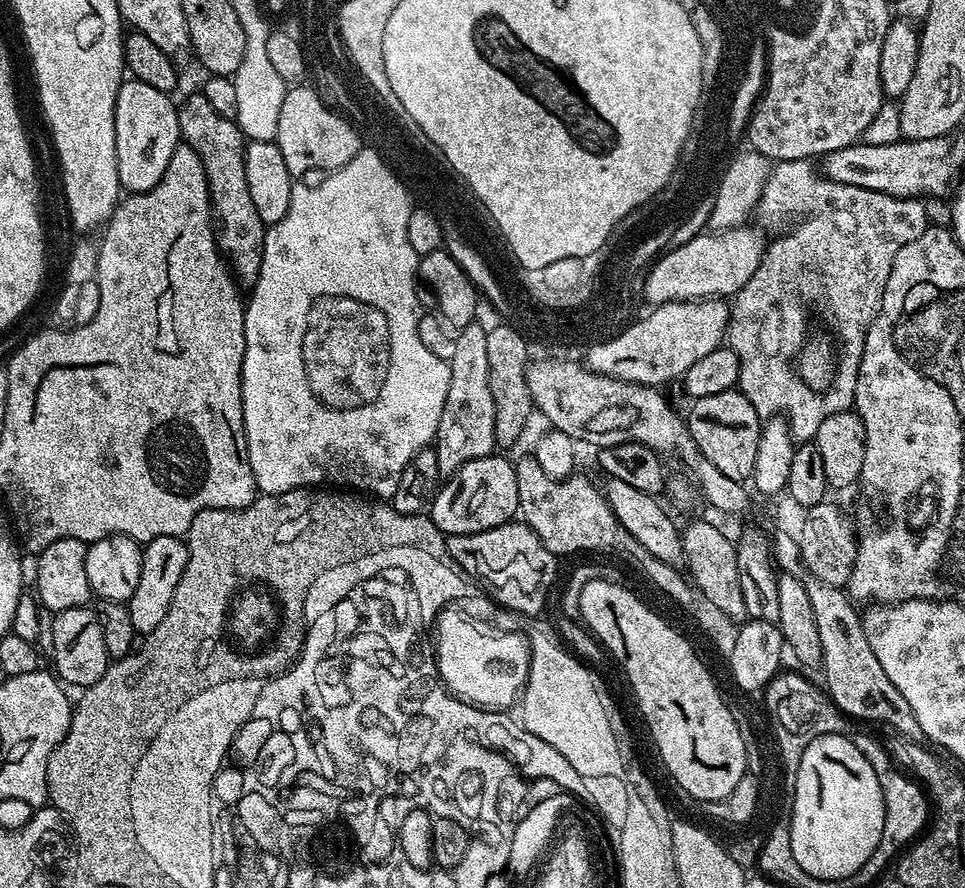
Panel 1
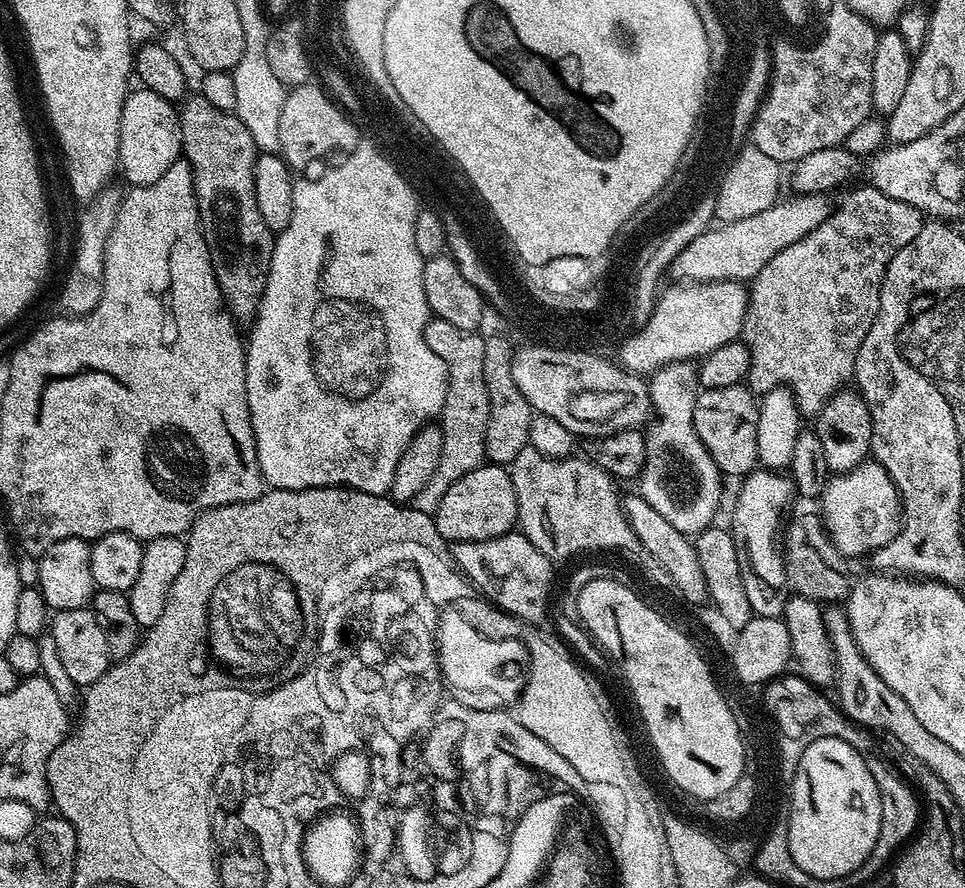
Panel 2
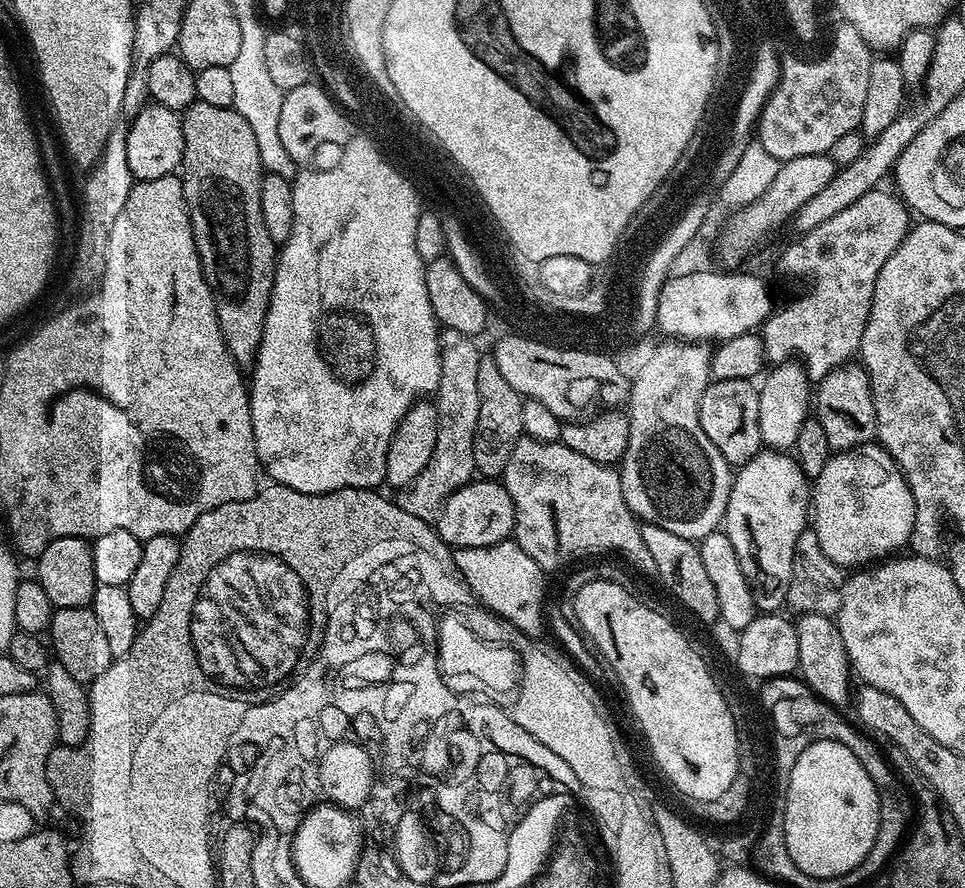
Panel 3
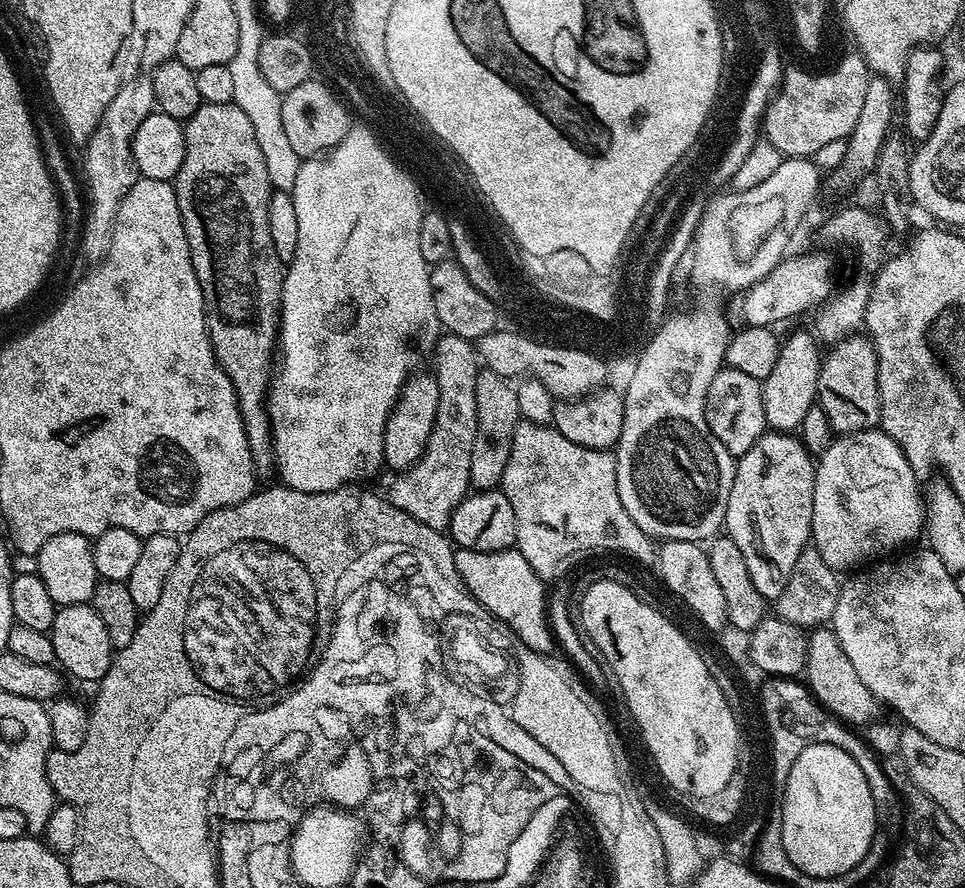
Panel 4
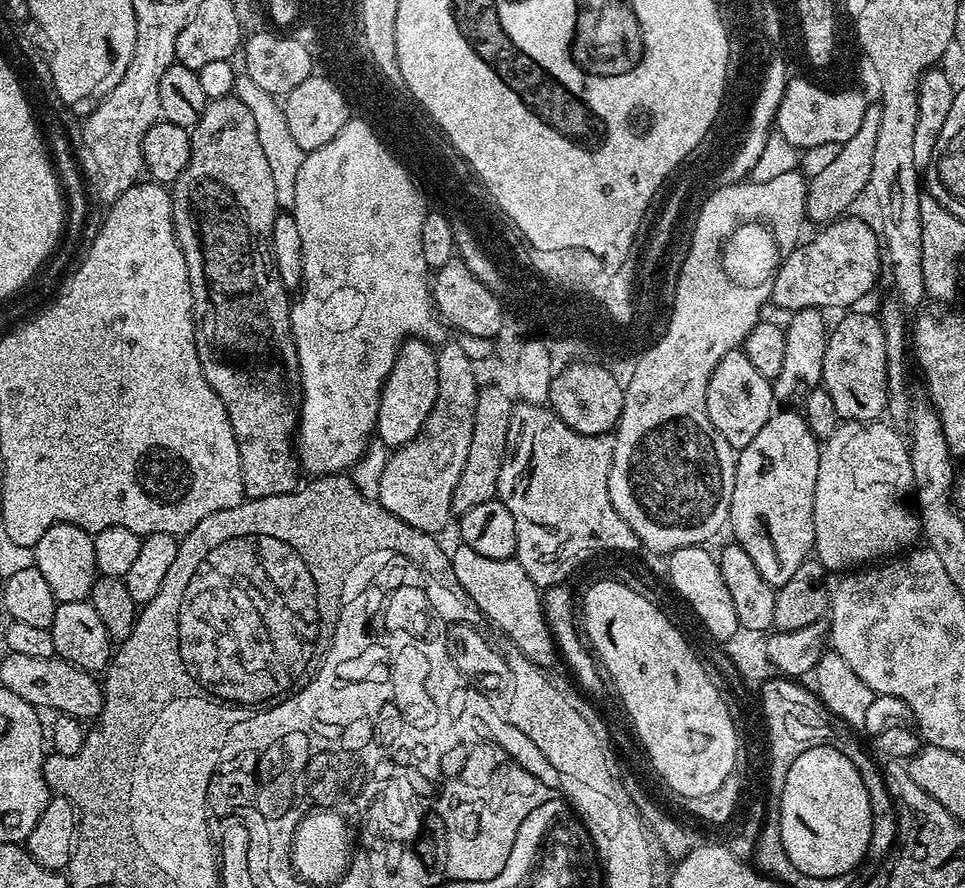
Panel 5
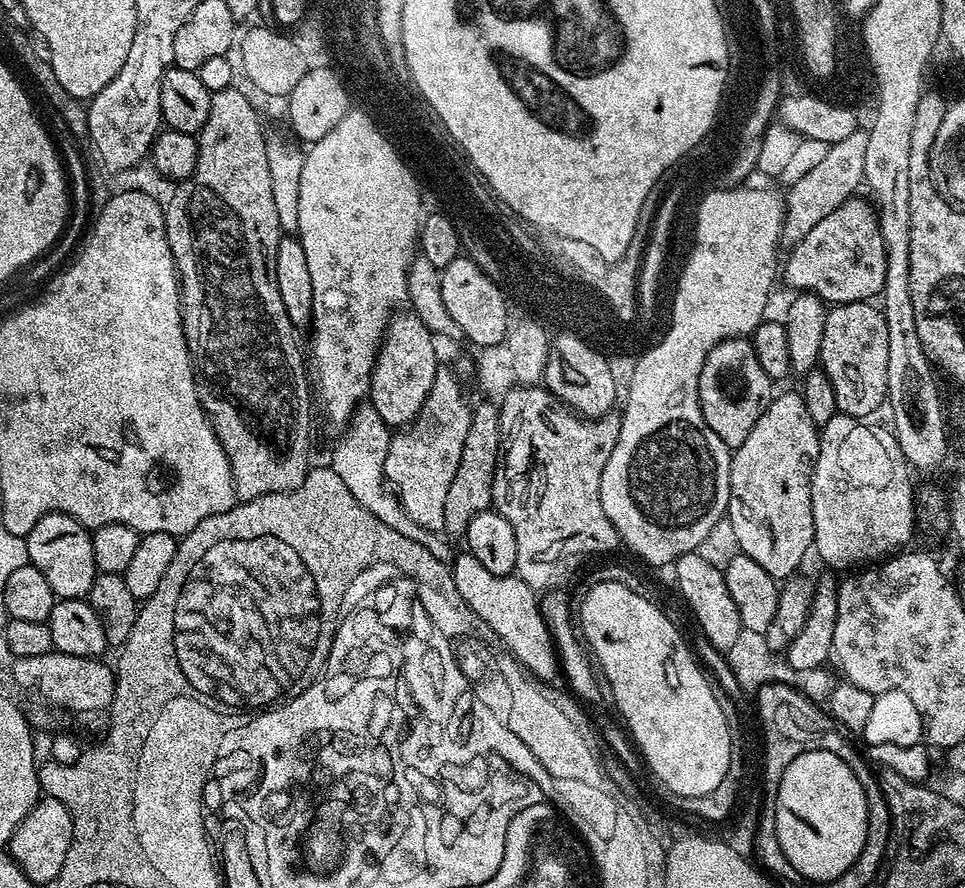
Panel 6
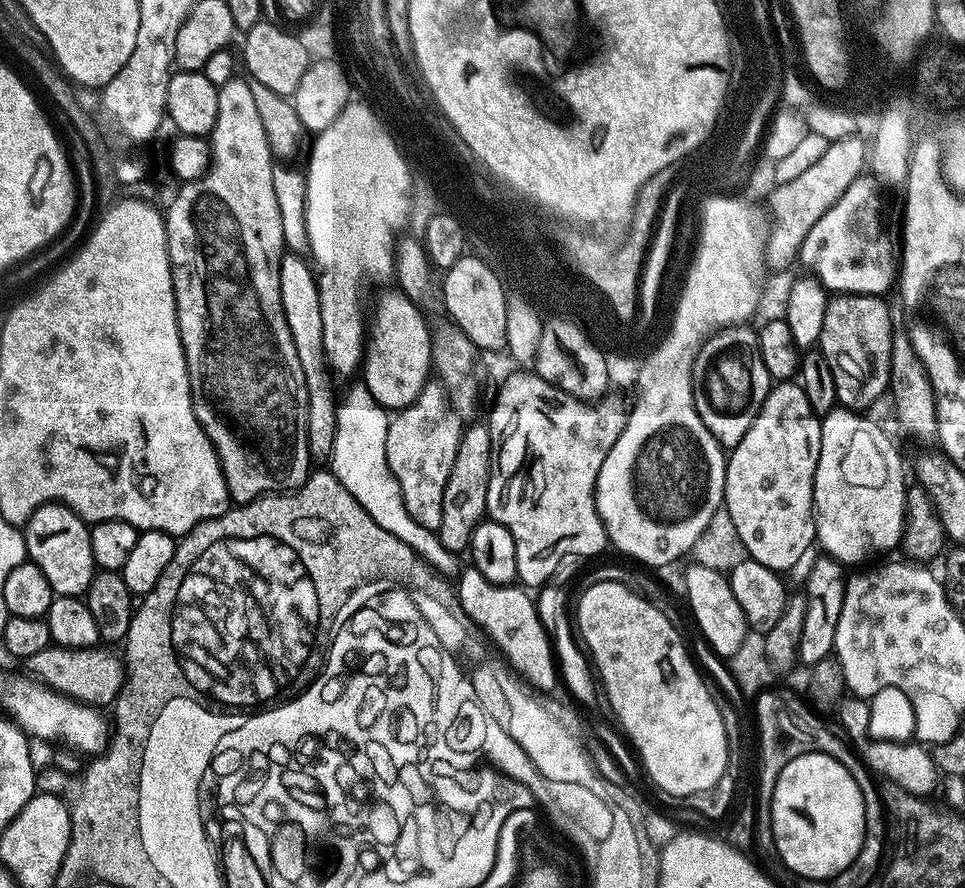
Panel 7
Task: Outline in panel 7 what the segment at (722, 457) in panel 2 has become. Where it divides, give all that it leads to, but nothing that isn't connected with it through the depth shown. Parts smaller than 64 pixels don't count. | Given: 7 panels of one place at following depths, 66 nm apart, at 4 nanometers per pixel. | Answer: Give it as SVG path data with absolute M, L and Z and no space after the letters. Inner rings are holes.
M748 326L721 328L713 332L700 345L696 360L692 363L692 397L696 413L698 418L702 418L706 430L710 430L712 437L725 450L736 448L745 434L752 431L752 424L760 413L764 399L772 391L773 383L773 378L766 370L766 366L762 366L762 354L758 350L758 335L753 329L751 332Z

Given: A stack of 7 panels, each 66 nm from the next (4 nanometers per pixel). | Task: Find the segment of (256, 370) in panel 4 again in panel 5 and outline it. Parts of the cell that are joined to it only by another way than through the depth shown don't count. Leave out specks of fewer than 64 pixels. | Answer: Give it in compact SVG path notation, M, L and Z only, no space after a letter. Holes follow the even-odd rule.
M236 95L223 96L217 100L209 100L202 118L190 129L192 141L190 142L190 162L186 170L171 185L172 194L172 225L180 243L182 254L186 258L186 270L190 274L190 290L192 291L192 320L196 324L196 349L198 362L202 366L202 374L206 382L222 398L228 411L230 426L238 444L238 454L242 462L242 486L245 497L257 500L267 496L277 496L287 492L295 492L301 483L302 469L298 459L298 393L300 391L300 367L296 343L292 341L292 310L290 307L290 292L285 288L282 278L276 269L276 259L272 256L272 227L278 211L276 191L274 190L274 177L270 175L270 165L258 142L258 130L254 127L254 117L250 109L242 106Z

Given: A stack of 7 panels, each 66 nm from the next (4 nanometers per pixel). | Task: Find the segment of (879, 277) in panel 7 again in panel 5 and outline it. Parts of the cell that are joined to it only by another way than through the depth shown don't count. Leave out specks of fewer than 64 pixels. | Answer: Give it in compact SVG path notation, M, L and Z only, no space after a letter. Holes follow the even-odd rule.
M852 215L825 223L813 240L805 239L784 257L772 283L773 305L788 308L789 313L803 308L848 310L859 305L856 303L875 286L880 276L882 241L873 225L871 228L866 221Z

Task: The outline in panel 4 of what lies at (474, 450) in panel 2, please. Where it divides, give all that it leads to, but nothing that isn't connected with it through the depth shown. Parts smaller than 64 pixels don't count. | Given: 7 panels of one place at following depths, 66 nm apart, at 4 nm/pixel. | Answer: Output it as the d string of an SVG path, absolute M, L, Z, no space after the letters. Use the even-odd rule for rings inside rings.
M441 335L436 341L435 356L434 375L440 401L430 442L426 442L422 458L395 477L396 481L386 496L394 506L398 506L398 510L406 510L410 518L418 518L418 522L426 522L426 526L444 530L456 507L470 492L470 450L474 450L474 434L478 430L474 382L482 368L478 363L477 345L461 336Z

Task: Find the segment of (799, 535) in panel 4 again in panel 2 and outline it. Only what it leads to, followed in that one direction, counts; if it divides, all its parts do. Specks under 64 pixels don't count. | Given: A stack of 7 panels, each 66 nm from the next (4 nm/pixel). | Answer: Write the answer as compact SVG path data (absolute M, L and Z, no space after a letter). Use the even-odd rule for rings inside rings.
M753 470L743 477L740 493L736 496L736 509L732 512L730 531L734 538L734 546L738 550L738 566L742 570L742 586L746 586L746 599L750 601L753 616L762 618L783 617L784 604L790 597L787 570L785 568L785 553L782 551L782 524L780 519L788 508L788 503L794 500L792 481L787 475L776 470Z

